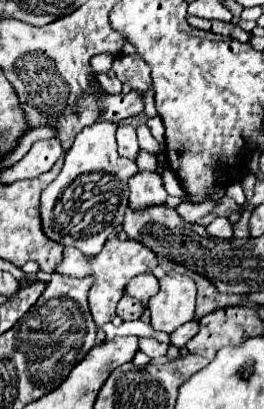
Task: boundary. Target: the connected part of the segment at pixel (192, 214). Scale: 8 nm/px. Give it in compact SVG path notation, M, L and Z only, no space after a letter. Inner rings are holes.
M206 200L204 203L190 203L190 201L182 201L182 203L176 207L176 211L184 217L184 221L196 223L200 217L212 213L214 207L216 207L216 201L211 200Z

